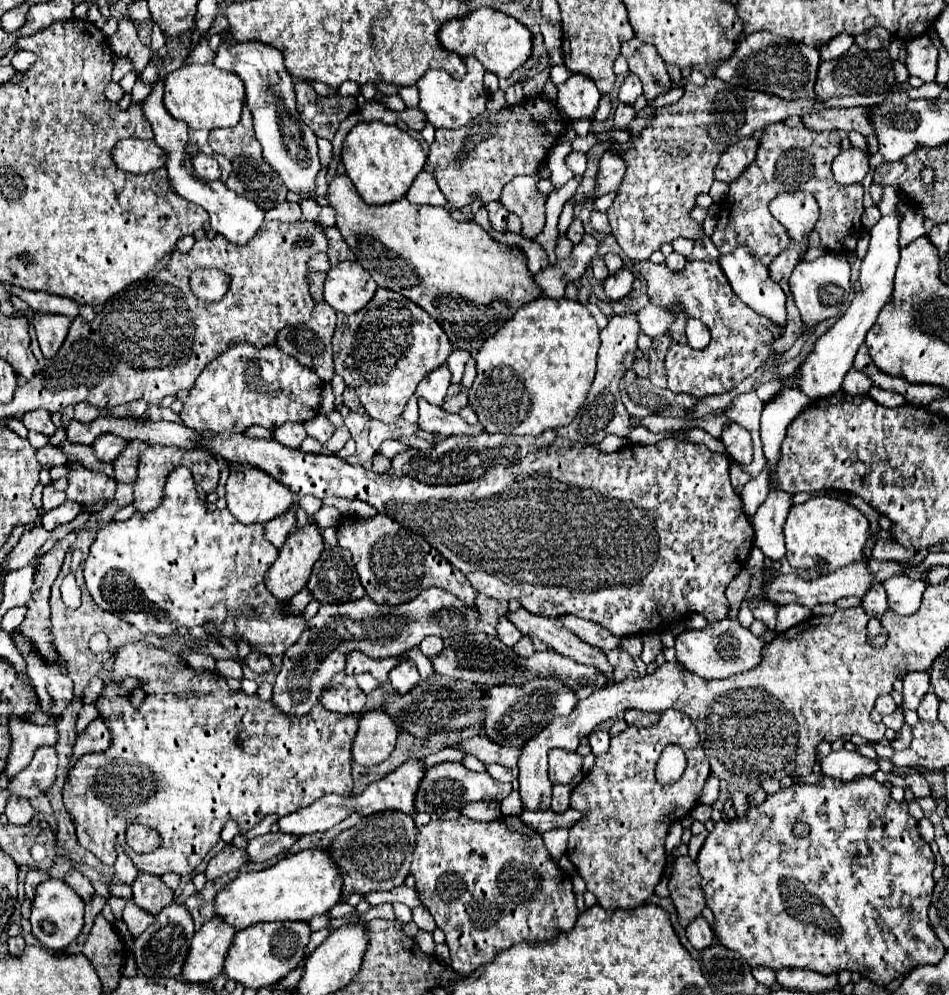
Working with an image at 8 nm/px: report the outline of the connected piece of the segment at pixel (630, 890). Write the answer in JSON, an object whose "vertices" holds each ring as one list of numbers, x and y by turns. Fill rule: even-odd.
{"vertices":[[670,708,662,712,660,722,654,726,628,726,612,738,610,750,602,758,596,758,594,768,572,790,570,808,590,812,590,816,568,828,570,838,566,848,566,856,584,878,586,890,598,898,602,908,634,908,646,904,666,868,664,838,668,828,674,820,682,820,684,814,688,816,698,806,708,776,710,764,700,746,696,726,678,710],[670,742,682,746,688,766,678,782,662,786,654,778,654,766]]}

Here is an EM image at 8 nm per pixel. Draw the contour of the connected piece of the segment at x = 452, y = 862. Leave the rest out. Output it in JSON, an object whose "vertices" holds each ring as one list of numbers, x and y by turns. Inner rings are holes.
{"vertices":[[460,816,458,820,442,820,442,822,430,822,424,828,420,828,418,838,416,838,416,848,414,848,414,860,412,860,412,868,410,868,412,876,416,878,416,890,420,894,422,904,430,910,430,914,436,920,436,926,444,930,446,934,446,944,450,948,450,958,452,958,452,968,460,974,460,976,468,976,470,972,474,972,478,966,492,962,492,958,510,948,512,944,520,944,522,940,528,942,542,942,542,940,552,940,556,936,556,932,568,932,574,928,574,922,578,918,578,908,576,908,576,900,574,900,574,892,572,892,572,880,566,872,562,872,558,868,558,864,552,860,552,856,548,854,548,850,544,848,544,842,540,838,538,832,534,832,532,828,528,828,518,816,502,816,498,820,492,822,474,822,466,816]]}

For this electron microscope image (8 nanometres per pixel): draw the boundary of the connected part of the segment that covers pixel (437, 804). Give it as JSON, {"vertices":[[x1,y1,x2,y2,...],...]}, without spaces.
{"vertices":[[442,762,426,770,426,778,422,780,422,786,418,790,416,798,416,810,418,812,448,812,448,810,460,810,464,804,470,802,502,802,512,792,510,784,496,782,488,772,472,772,460,762]]}

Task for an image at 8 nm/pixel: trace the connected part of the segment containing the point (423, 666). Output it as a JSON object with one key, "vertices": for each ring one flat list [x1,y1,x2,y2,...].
{"vertices":[[416,646,416,648,412,648,408,656,416,662,416,666,418,666,418,670,420,670,420,676,422,676,422,678,428,678,428,676,434,672,434,668,432,668,430,660,420,652,420,648,418,648,418,646]]}

